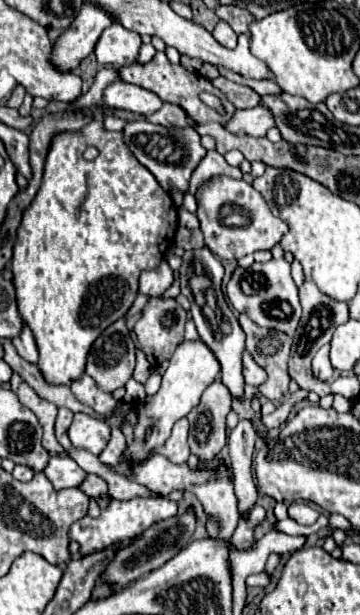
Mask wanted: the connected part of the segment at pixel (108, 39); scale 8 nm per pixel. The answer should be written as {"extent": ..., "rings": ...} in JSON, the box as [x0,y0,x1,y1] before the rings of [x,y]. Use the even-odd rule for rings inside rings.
{"extent":[96,23,142,67],"rings":[[[114,23],[102,33],[102,37],[96,45],[98,63],[102,63],[102,65],[110,63],[114,67],[132,65],[138,59],[140,45],[142,45],[142,41],[140,41],[138,33],[124,29],[120,23]]]}

